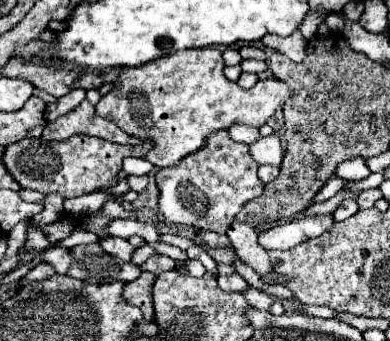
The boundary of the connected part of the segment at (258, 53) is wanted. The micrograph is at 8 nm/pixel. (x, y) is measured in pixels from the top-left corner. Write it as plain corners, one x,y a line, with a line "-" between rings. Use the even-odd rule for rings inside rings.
245,45
245,47
241,47
239,53
241,53
243,59
257,59
257,61
267,60
267,53
265,53
263,49
259,49
259,47
253,47
253,45

